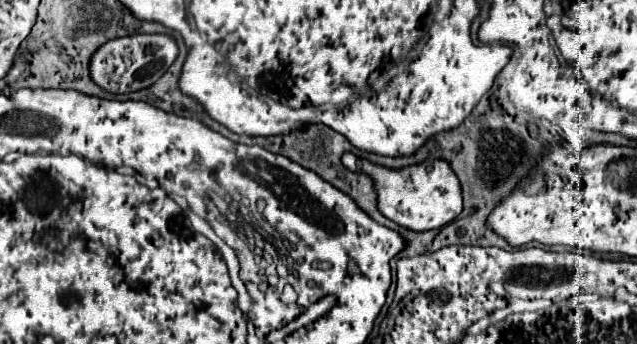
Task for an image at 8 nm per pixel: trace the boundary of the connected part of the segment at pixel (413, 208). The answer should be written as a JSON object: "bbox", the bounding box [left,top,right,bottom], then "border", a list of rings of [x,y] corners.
{"bbox":[343,153,461,231],"border":[[[345,153],[343,165],[351,171],[363,171],[375,181],[375,187],[379,193],[379,211],[401,227],[407,227],[413,231],[439,229],[451,223],[461,213],[459,179],[455,177],[451,165],[447,165],[447,161],[443,159],[425,159],[413,167],[387,169],[367,159],[359,159],[353,153]]]}

